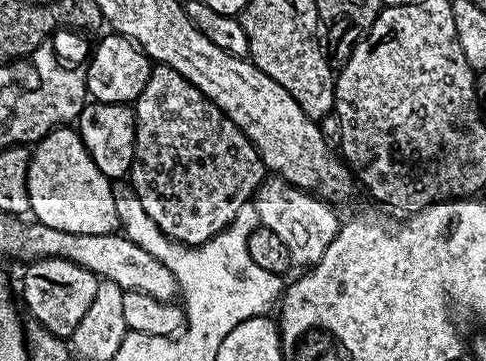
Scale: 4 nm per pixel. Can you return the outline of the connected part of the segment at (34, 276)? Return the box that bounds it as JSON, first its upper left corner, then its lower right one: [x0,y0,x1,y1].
[23,257,100,339]

